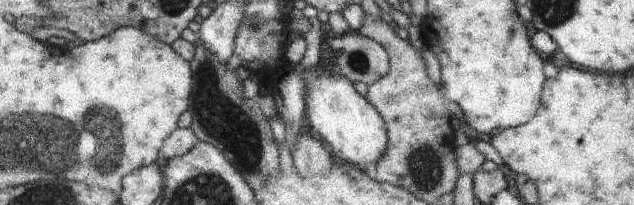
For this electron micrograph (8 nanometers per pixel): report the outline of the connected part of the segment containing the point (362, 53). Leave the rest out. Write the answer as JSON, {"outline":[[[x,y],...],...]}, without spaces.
{"outline":[[[358,31],[332,36],[329,41],[343,77],[352,83],[375,84],[390,71],[390,55],[383,45]]]}

